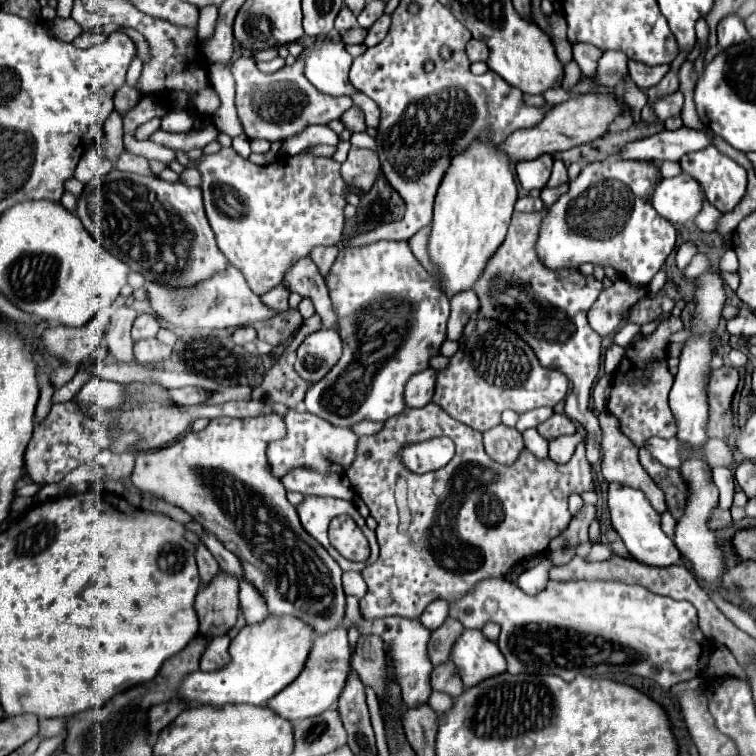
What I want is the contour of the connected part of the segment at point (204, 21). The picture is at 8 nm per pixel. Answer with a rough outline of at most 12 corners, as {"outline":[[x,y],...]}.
{"outline":[[207,6],[199,14],[199,38],[214,35],[218,7]]}

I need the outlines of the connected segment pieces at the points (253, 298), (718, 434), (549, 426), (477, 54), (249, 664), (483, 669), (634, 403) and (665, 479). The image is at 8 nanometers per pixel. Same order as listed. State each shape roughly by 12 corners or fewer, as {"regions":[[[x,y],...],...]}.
{"regions":[[[229,266],[195,288],[145,284],[153,316],[237,328],[277,316]],[[733,366],[711,370],[711,438],[735,432],[731,400],[739,384]],[[553,414],[537,430],[545,440],[575,434],[565,414]],[[471,38],[467,56],[471,62],[487,62],[489,48]],[[295,616],[245,624],[231,662],[193,672],[179,698],[255,704],[303,670],[315,632]],[[481,630],[453,646],[465,688],[507,670],[505,656]],[[681,318],[639,336],[611,380],[607,412],[647,446],[673,438],[667,396],[671,334]],[[641,450],[639,462],[663,490],[675,520],[683,514],[687,484]]]}

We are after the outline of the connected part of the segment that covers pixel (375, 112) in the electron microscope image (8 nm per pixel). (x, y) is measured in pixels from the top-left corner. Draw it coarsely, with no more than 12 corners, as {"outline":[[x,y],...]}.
{"outline":[[365,94],[353,96],[367,126],[379,126],[379,106]]}

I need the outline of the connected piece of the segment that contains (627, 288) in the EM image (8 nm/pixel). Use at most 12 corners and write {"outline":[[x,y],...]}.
{"outline":[[623,278],[589,310],[591,328],[613,336],[627,310],[647,294]]}

